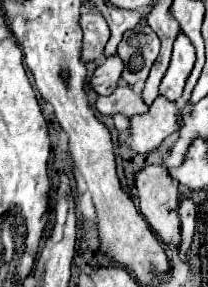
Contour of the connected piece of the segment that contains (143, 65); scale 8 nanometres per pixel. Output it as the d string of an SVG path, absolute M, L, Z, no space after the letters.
M137 25L135 29L129 29L119 47L117 55L123 59L123 65L127 67L121 75L129 85L133 85L139 79L147 79L151 65L155 63L159 55L159 37L149 25Z

